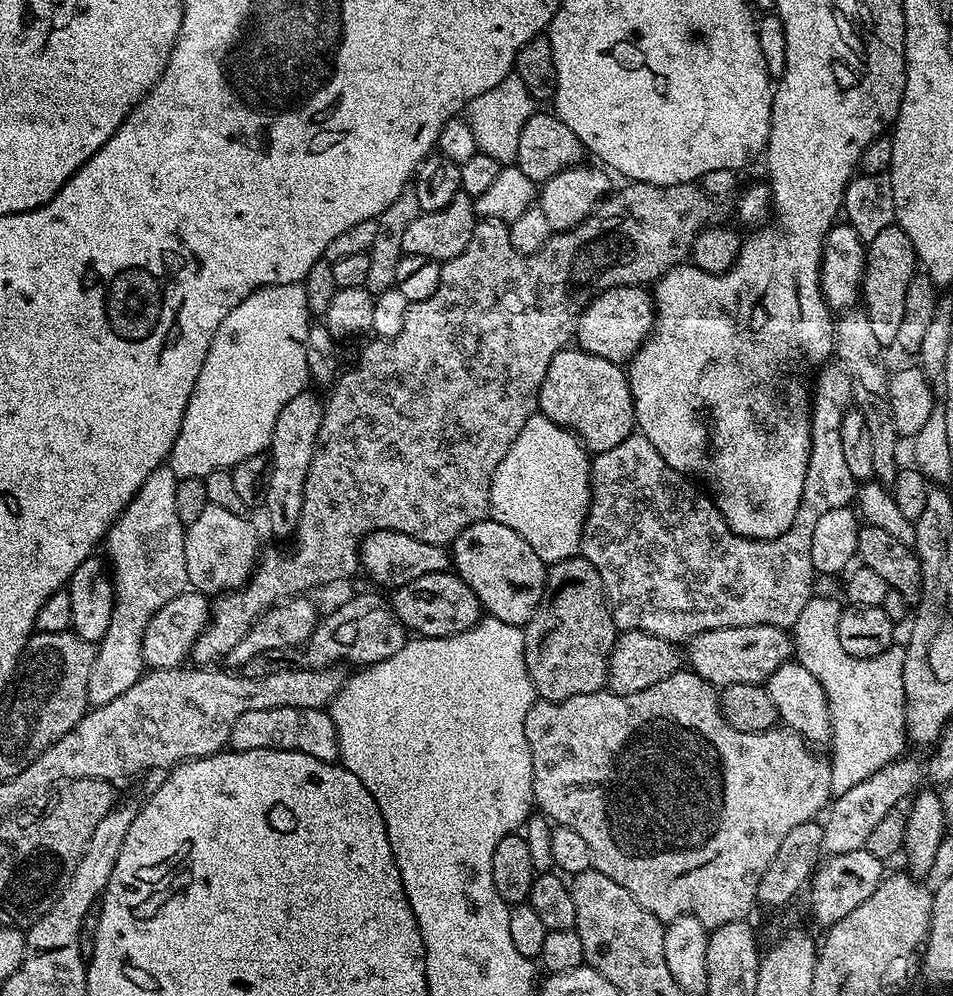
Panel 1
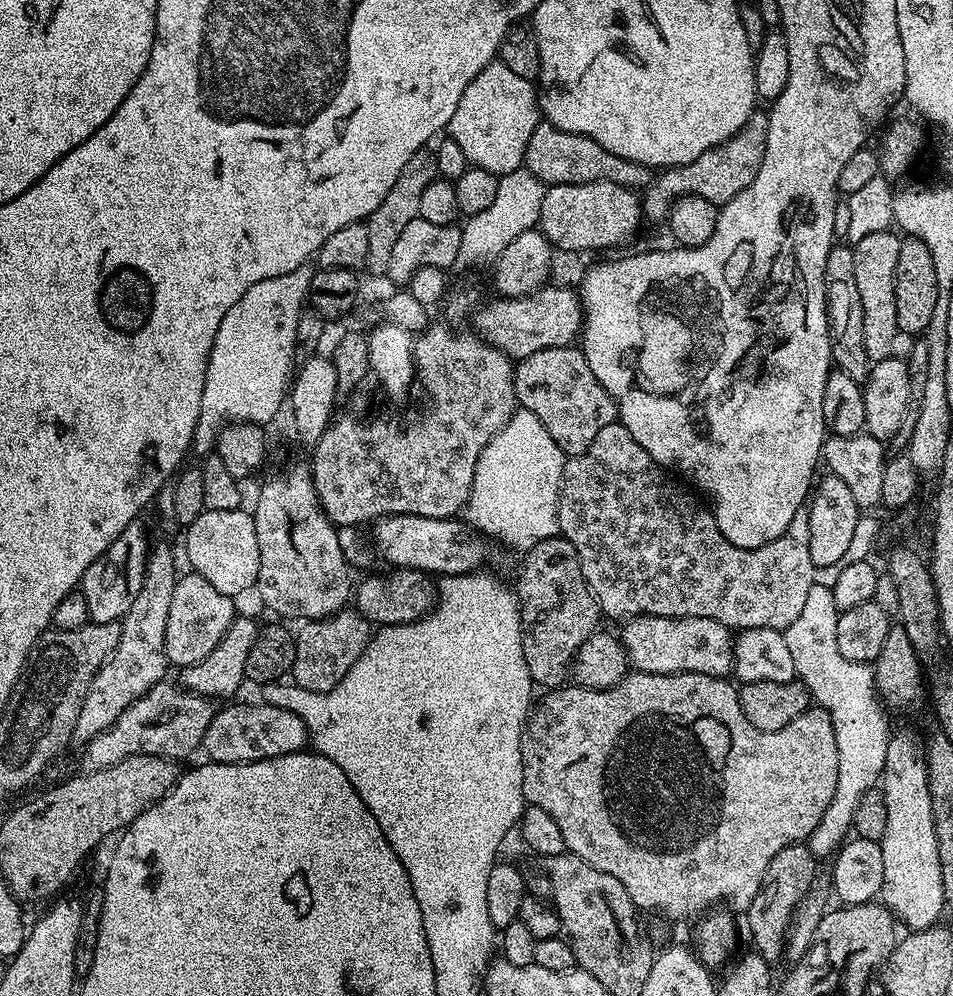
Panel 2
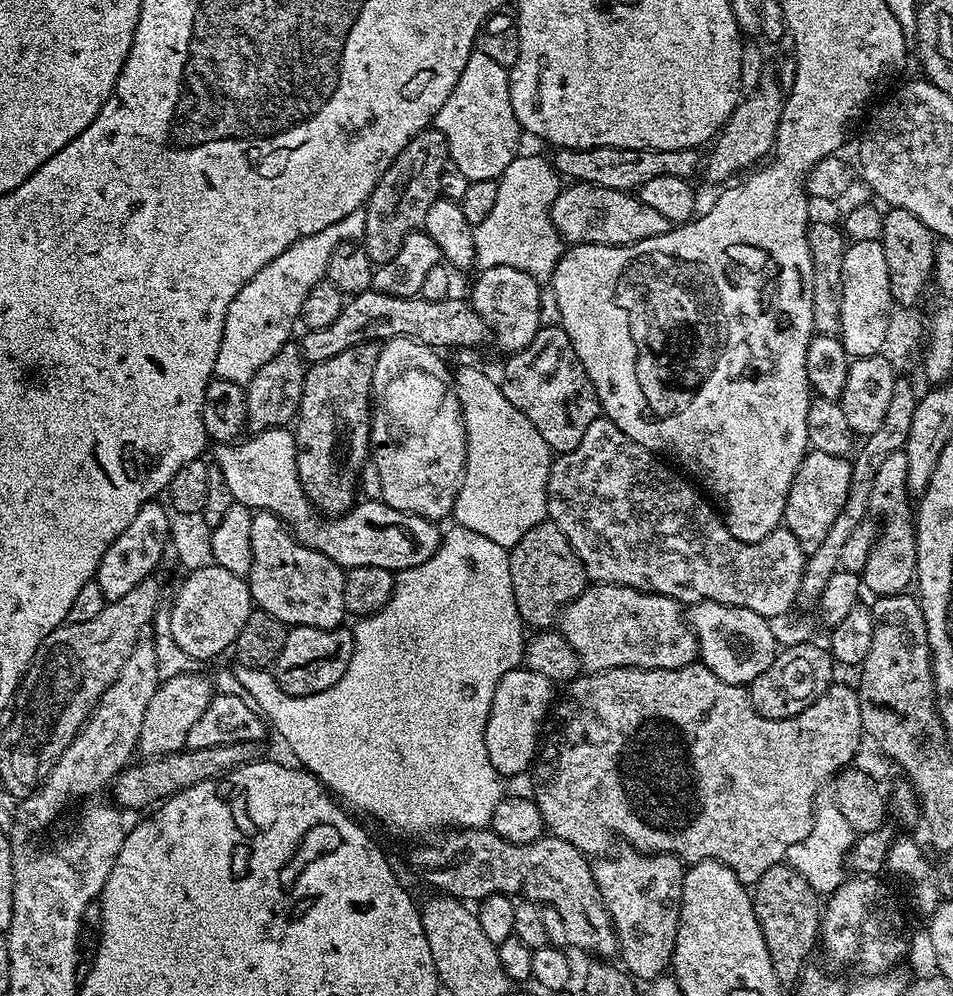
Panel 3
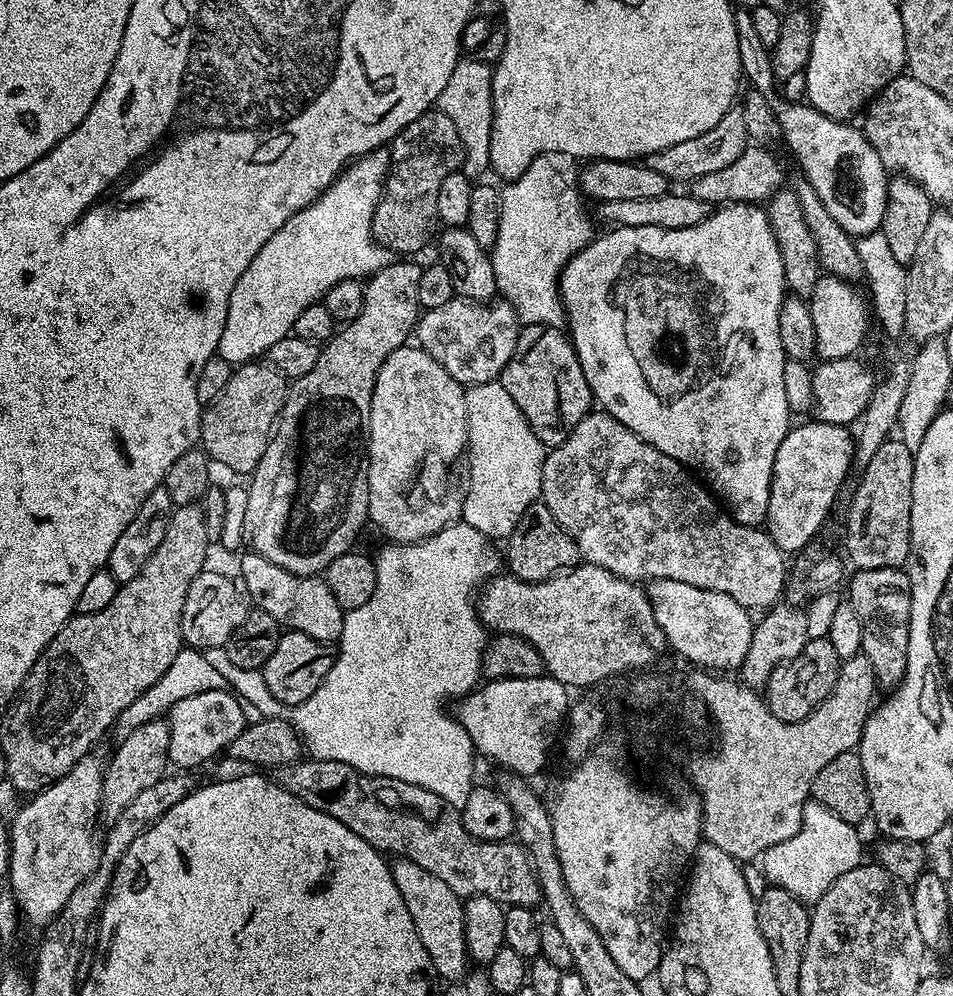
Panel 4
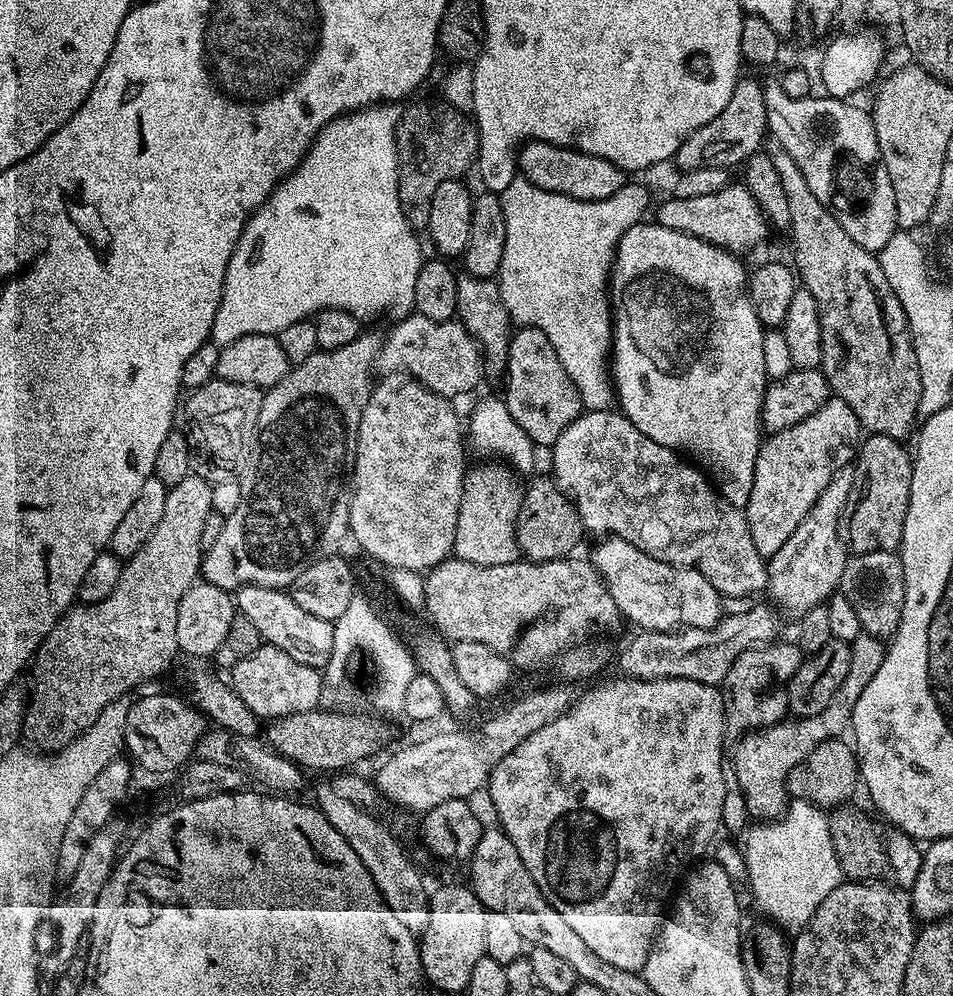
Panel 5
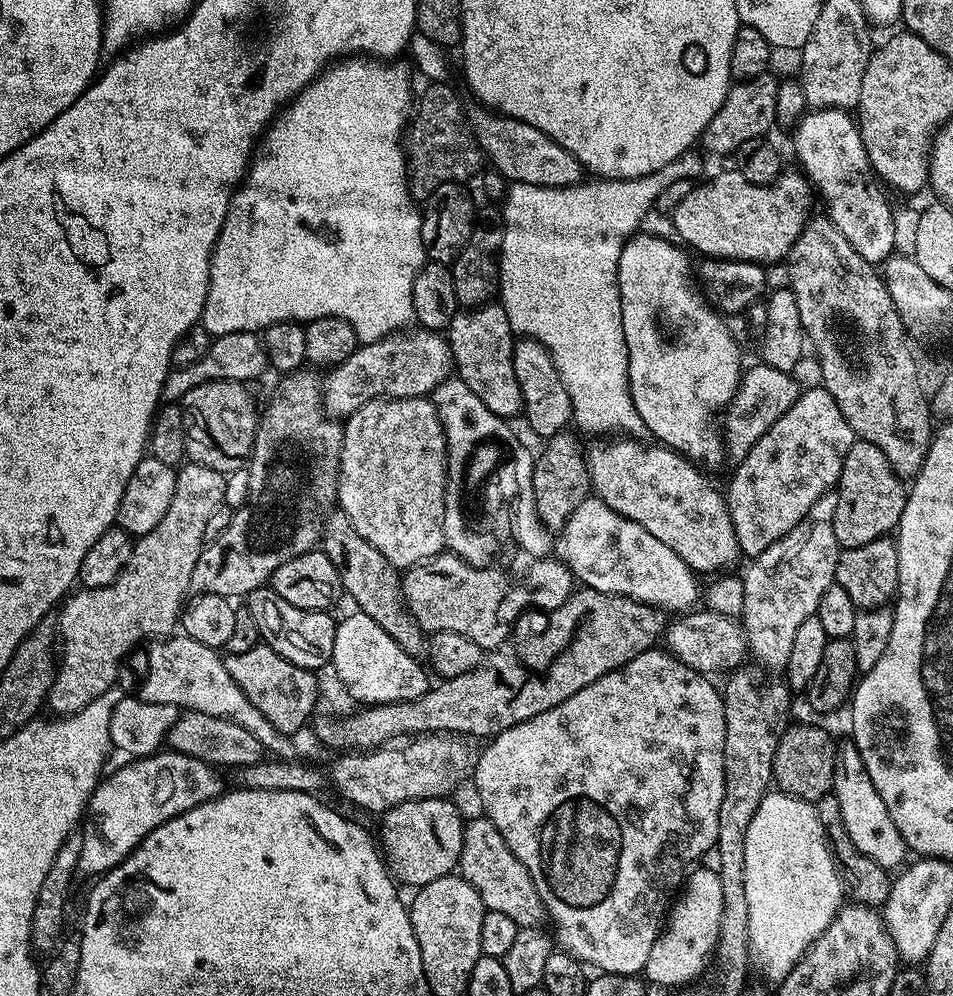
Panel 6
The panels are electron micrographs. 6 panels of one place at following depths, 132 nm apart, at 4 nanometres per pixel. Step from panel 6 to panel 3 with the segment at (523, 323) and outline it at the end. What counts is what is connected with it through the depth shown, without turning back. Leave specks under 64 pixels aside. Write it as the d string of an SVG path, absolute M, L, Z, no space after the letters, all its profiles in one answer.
M518 154L496 180L498 198L490 215L474 228L477 269L490 266L514 266L541 282L551 281L556 263L566 251L552 221L554 198L558 198L562 177L553 165L540 156Z

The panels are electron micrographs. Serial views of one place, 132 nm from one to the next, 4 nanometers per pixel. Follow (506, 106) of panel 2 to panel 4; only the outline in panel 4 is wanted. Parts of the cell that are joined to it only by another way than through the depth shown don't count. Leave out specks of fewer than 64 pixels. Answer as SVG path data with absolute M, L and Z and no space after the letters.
M462 58L454 68L454 73L450 74L450 79L446 82L446 87L436 103L437 109L446 114L454 126L458 128L459 138L462 139L464 148L464 167L462 171L469 176L469 179L477 179L484 170L489 169L489 144L492 133L492 68L489 63L475 58Z

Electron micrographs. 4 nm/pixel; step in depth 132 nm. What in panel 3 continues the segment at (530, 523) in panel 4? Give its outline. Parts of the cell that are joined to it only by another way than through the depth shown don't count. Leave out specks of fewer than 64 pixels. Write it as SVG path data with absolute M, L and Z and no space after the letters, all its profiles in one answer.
M543 522L522 535L516 545L512 546L508 557L510 558L510 582L514 586L514 602L518 606L518 614L525 625L532 630L548 630L557 623L558 613L564 605L570 603L578 594L589 587L590 581L578 554L574 554L574 546L558 530L558 526L551 522Z

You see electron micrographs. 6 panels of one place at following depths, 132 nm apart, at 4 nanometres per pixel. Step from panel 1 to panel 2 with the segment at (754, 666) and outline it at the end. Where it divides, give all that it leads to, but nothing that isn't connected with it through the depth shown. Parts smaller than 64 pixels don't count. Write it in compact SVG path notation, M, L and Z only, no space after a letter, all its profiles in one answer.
M633 616L618 632L618 639L635 671L650 674L706 674L727 677L734 668L734 632L714 618L697 616Z

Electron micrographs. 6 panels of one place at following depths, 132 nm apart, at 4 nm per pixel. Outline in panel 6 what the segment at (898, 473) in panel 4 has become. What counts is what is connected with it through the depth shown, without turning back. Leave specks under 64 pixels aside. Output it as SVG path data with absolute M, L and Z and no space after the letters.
M856 438L853 439L850 450L842 462L840 482L834 489L836 509L834 510L834 538L841 549L857 548L858 546L876 539L877 536L887 533L887 528L895 529L900 522L900 515L904 512L906 499L906 484L890 466L886 454L878 446Z

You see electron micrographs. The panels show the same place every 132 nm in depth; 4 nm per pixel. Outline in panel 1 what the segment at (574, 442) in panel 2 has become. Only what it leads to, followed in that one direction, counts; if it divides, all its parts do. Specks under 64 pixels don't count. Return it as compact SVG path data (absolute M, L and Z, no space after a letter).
M576 346L562 349L550 360L550 370L546 370L546 378L542 378L538 412L574 433L592 454L614 450L614 446L618 446L618 442L622 442L627 436L633 435L636 428L636 411L630 394L627 371L621 365L606 358L598 358L589 352L582 352Z

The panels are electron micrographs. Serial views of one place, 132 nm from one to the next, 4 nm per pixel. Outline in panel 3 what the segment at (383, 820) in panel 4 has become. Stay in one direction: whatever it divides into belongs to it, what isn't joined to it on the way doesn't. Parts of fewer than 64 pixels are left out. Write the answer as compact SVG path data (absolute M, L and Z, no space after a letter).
M488 828L448 830L436 839L440 838L441 840L436 840L433 844L424 844L412 852L413 866L424 875L426 883L440 888L436 890L465 902L479 902L485 900L490 894L535 900L541 905L558 910L562 923L566 925L566 938L573 949L576 947L584 952L600 951L599 955L604 958L617 955L616 928L612 925L608 908L604 905L604 900L592 877L589 857L579 852L574 846L570 846L570 842L551 834L545 834L529 844L515 844L506 842L500 835Z

